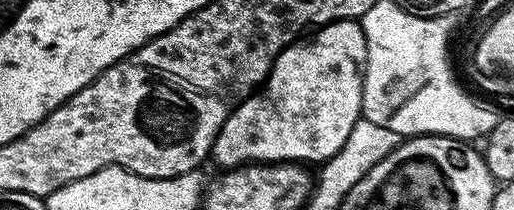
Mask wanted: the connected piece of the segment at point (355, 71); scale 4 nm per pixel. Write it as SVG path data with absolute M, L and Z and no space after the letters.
M343 18L328 26L318 27L310 36L300 37L277 56L267 73L267 80L251 97L232 109L231 115L219 130L210 157L219 168L234 168L248 164L322 164L349 140L353 124L357 124L363 112L363 72L367 64L367 41L358 21Z

